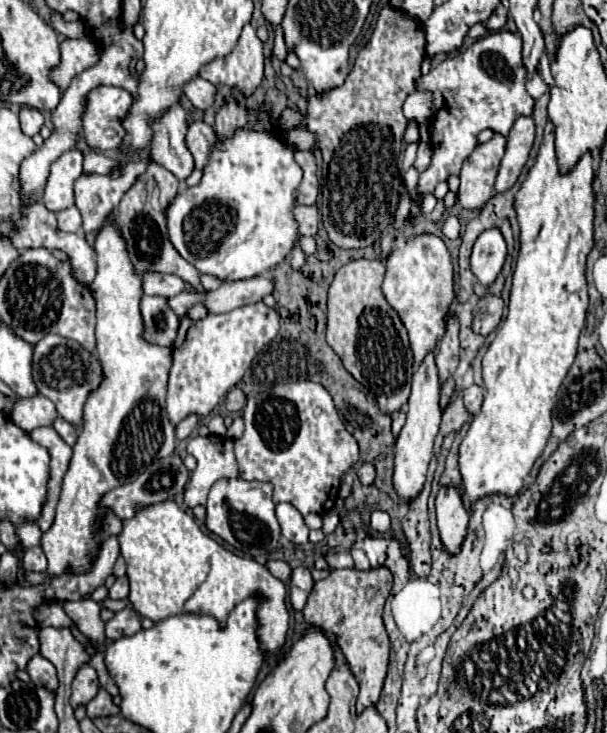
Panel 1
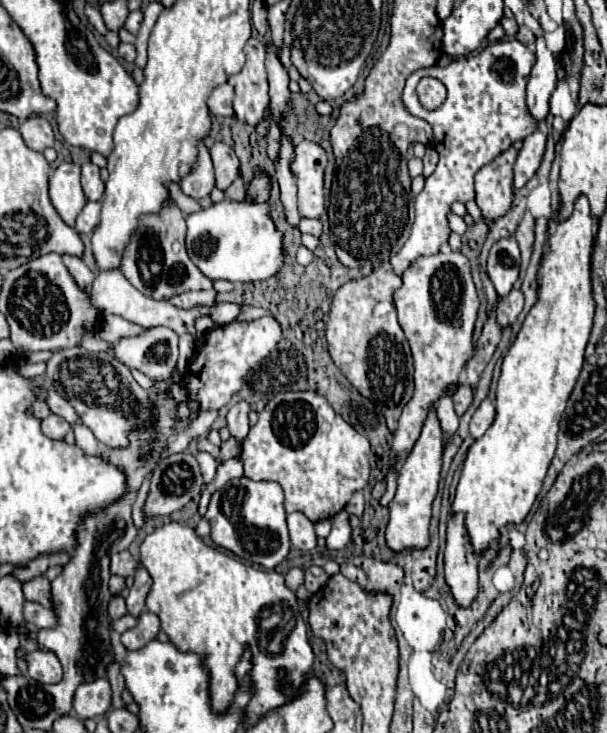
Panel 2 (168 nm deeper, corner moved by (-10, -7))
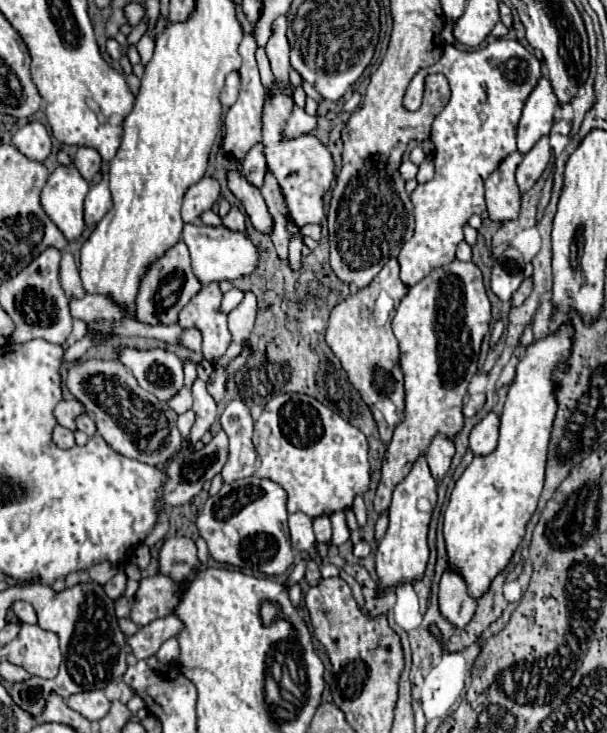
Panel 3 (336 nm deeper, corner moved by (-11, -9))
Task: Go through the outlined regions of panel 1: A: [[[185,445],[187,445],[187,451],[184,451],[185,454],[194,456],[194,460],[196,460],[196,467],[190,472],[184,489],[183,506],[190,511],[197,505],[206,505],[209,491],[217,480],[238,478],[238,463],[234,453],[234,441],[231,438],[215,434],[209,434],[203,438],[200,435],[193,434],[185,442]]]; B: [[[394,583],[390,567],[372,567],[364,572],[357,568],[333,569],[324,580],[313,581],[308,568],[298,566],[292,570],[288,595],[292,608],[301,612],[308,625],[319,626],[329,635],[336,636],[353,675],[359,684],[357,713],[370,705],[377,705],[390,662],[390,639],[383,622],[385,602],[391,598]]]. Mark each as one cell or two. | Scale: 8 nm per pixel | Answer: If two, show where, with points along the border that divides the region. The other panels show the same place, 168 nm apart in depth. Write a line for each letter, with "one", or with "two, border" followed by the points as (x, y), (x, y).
A: one
B: two, border (314, 582), (308, 597), (301, 612)

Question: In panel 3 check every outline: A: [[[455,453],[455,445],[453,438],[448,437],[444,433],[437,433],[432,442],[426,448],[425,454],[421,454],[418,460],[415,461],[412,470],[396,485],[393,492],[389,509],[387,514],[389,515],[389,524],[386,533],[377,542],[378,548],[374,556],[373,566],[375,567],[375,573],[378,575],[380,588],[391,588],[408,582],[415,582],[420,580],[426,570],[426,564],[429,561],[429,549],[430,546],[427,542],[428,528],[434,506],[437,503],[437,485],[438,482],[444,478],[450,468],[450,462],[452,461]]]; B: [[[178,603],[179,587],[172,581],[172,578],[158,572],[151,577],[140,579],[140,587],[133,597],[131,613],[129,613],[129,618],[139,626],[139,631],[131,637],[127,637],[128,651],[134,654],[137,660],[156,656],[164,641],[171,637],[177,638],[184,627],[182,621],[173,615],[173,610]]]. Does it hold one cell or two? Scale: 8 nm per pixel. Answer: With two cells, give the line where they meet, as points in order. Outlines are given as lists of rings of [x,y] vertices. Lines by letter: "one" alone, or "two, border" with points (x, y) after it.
A: two, border (425, 454), (428, 468), (437, 482)
B: two, border (172, 614), (155, 618), (139, 627)

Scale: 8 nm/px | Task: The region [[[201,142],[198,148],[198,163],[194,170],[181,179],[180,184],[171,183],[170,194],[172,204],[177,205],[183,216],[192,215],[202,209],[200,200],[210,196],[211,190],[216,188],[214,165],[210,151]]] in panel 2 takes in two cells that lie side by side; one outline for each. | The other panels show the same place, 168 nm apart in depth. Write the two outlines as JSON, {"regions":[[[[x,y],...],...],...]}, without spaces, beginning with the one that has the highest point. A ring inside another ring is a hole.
{"regions":[[[[201,142],[198,148],[198,163],[194,170],[180,181],[183,194],[195,200],[202,200],[210,196],[211,190],[216,188],[214,165],[210,157],[210,151]]],[[[171,183],[170,194],[172,196],[172,204],[177,205],[179,209],[183,212],[183,216],[192,215],[192,213],[198,212],[202,209],[200,200],[195,200],[188,198],[183,191],[181,191],[181,186],[178,183]]]]}

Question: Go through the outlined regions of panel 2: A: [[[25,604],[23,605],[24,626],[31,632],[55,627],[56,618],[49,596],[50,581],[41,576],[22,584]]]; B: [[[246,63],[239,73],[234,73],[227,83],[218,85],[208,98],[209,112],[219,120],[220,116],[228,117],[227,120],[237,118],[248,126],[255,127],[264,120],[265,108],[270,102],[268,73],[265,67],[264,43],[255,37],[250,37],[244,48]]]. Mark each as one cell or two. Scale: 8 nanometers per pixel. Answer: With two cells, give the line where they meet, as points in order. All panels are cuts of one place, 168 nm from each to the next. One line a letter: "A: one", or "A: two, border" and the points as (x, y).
A: two, border (26, 601), (39, 602), (51, 608)
B: two, border (228, 81), (234, 93), (231, 104), (233, 116)

